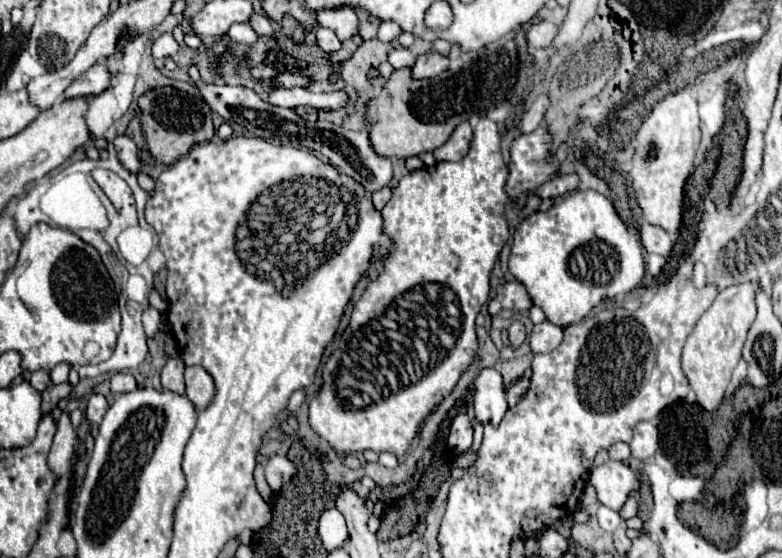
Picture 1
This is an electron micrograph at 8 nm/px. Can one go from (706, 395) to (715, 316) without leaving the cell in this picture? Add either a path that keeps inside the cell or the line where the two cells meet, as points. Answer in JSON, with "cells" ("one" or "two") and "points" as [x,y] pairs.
{"cells":"one","points":[[701,376],[706,366],[703,347]]}

